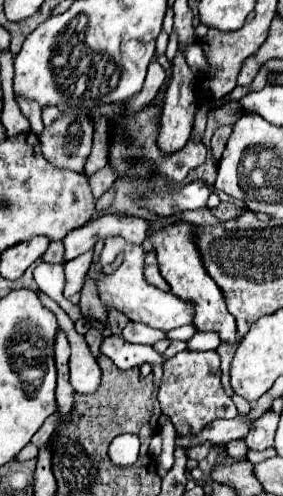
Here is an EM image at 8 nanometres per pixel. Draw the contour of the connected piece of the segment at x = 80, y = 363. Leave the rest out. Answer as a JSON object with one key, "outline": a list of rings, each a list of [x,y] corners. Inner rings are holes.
{"outline":[[[37,293],[41,303],[45,307],[49,307],[59,321],[59,327],[65,329],[69,345],[71,345],[71,359],[69,359],[69,369],[71,369],[71,385],[77,393],[93,393],[99,383],[101,383],[101,369],[97,365],[97,359],[91,355],[85,337],[79,335],[73,327],[73,321],[67,317],[67,313],[55,303],[51,301],[45,293]]]}

